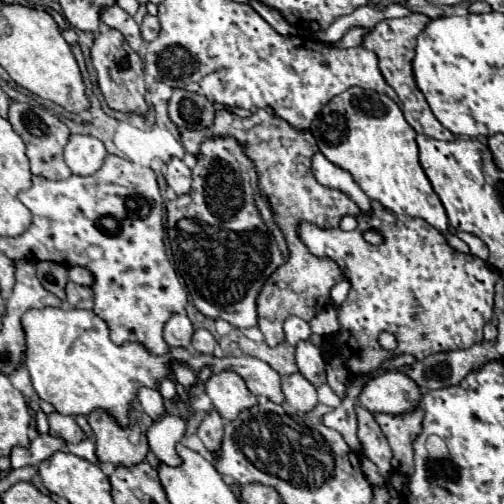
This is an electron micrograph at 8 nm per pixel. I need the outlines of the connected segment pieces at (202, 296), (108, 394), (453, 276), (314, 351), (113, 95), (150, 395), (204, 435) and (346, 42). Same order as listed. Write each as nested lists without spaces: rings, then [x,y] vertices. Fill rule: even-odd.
[[[208,139],[202,143],[192,175],[192,193],[166,205],[168,239],[178,273],[202,315],[224,319],[238,329],[256,327],[256,291],[289,256],[284,235],[273,220],[267,199],[259,189],[254,193],[257,173],[236,140]]]
[[[30,309],[22,317],[26,333],[26,367],[32,377],[32,385],[40,399],[48,401],[60,415],[90,415],[96,409],[112,411],[112,419],[120,427],[130,425],[130,409],[138,401],[140,387],[158,389],[158,381],[168,377],[174,379],[172,363],[178,361],[192,367],[196,373],[202,367],[210,367],[212,373],[234,371],[254,395],[264,395],[274,403],[284,403],[280,391],[280,375],[268,363],[252,359],[248,355],[192,355],[186,347],[170,347],[164,355],[152,355],[142,343],[116,345],[110,339],[110,329],[94,311],[86,309]]]
[[[374,207],[374,215],[360,215],[358,227],[354,231],[342,229],[320,229],[314,223],[300,221],[298,223],[300,241],[308,247],[308,251],[320,259],[332,259],[344,273],[350,283],[348,297],[344,305],[338,309],[340,329],[332,335],[332,343],[342,355],[342,361],[350,373],[350,377],[368,375],[378,369],[386,359],[398,355],[414,355],[416,359],[424,359],[424,355],[432,355],[432,351],[458,351],[470,347],[472,343],[482,343],[482,327],[494,315],[494,287],[500,279],[500,273],[494,271],[486,261],[464,255],[452,249],[444,235],[424,223],[424,219],[414,217],[396,217],[392,211],[384,207]],[[364,231],[380,231],[382,243],[370,245],[364,241]],[[382,331],[390,331],[398,339],[396,351],[384,351],[378,345],[378,335]]]
[[[300,341],[296,345],[296,365],[314,387],[326,383],[326,359],[312,341]]]
[[[104,29],[98,33],[98,37],[94,39],[94,47],[92,47],[92,65],[98,73],[100,91],[104,93],[104,99],[112,109],[146,115],[146,101],[144,101],[146,85],[144,85],[142,57],[126,43],[120,31]]]
[[[152,389],[140,391],[140,405],[154,421],[166,413],[166,403],[164,403],[162,395],[158,391],[152,391]]]
[[[214,409],[206,415],[206,419],[198,427],[200,441],[214,457],[220,455],[220,445],[222,445],[222,435],[224,435],[222,429],[224,429],[224,419]]]
[[[352,27],[338,43],[336,43],[336,47],[358,47],[362,41],[364,41],[364,37],[366,37],[366,27]]]

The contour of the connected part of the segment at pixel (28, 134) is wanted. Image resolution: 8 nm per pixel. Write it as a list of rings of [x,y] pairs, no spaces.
[[[12,101],[8,121],[12,123],[14,131],[26,143],[26,155],[30,159],[30,167],[32,167],[34,175],[42,175],[46,179],[68,179],[72,175],[72,171],[68,169],[68,165],[64,163],[64,157],[62,157],[62,151],[64,151],[64,145],[68,143],[70,131],[58,117],[54,117],[52,113],[48,113],[44,109],[32,107],[28,103]]]

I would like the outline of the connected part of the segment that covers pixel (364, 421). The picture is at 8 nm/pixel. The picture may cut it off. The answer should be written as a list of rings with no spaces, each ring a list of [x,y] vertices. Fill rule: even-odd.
[[[358,405],[356,415],[358,415],[358,439],[362,443],[364,455],[380,469],[384,479],[390,479],[390,475],[392,475],[392,467],[390,467],[392,451],[388,447],[388,441],[384,439],[378,423],[374,421],[374,417],[368,409]]]

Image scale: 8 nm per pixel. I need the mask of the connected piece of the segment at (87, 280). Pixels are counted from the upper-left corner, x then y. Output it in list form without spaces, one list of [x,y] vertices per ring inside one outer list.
[[[70,267],[68,271],[70,271],[70,281],[74,281],[78,285],[86,285],[86,287],[92,285],[92,273],[88,269],[84,269],[84,267]]]

